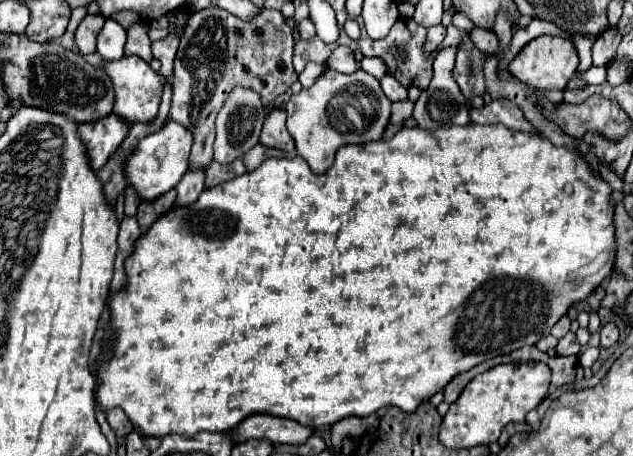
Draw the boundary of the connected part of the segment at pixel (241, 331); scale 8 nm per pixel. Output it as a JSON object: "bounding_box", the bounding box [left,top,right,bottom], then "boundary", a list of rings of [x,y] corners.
{"bounding_box":[96,125,616,437],"boundary":[[[466,125],[466,127],[450,127],[450,129],[436,129],[436,131],[424,131],[420,127],[408,129],[402,127],[392,139],[388,141],[372,141],[372,143],[364,143],[364,145],[344,145],[338,149],[334,165],[322,173],[316,175],[310,171],[308,163],[302,157],[282,157],[282,159],[266,159],[260,167],[256,167],[250,173],[244,173],[232,181],[226,181],[224,185],[212,187],[212,189],[204,189],[200,199],[196,203],[192,203],[190,207],[182,207],[182,209],[174,209],[168,211],[166,215],[160,217],[160,221],[156,221],[150,231],[146,235],[142,235],[136,241],[136,251],[132,257],[128,257],[128,265],[126,265],[126,275],[128,275],[128,285],[122,293],[116,293],[112,297],[108,297],[108,305],[110,305],[110,313],[112,313],[112,321],[110,327],[116,331],[116,343],[112,345],[114,349],[114,357],[108,363],[102,363],[98,367],[98,377],[100,377],[100,385],[96,389],[96,401],[104,411],[110,411],[112,407],[122,407],[128,415],[128,419],[140,427],[142,435],[150,435],[150,437],[166,437],[172,433],[178,435],[196,435],[198,431],[224,432],[234,429],[238,423],[254,413],[268,413],[268,415],[276,415],[276,417],[286,417],[292,421],[298,421],[300,425],[306,427],[324,427],[324,425],[334,425],[336,421],[344,419],[344,417],[368,417],[370,413],[376,413],[382,407],[394,405],[398,409],[402,409],[404,413],[414,413],[424,401],[428,401],[436,391],[444,389],[448,385],[448,381],[452,377],[456,377],[462,371],[472,369],[474,365],[492,359],[496,355],[506,355],[512,353],[524,345],[536,345],[536,341],[540,341],[542,337],[550,335],[552,325],[556,325],[556,321],[560,317],[564,317],[568,313],[568,309],[584,299],[588,299],[590,293],[594,293],[600,283],[604,279],[610,277],[612,267],[614,267],[614,259],[616,259],[616,239],[614,239],[614,205],[610,203],[610,193],[612,187],[604,181],[604,177],[600,173],[594,173],[590,163],[586,161],[586,157],[580,157],[580,153],[570,151],[566,147],[554,147],[548,139],[540,137],[540,135],[532,135],[532,133],[516,133],[504,125]]]}

